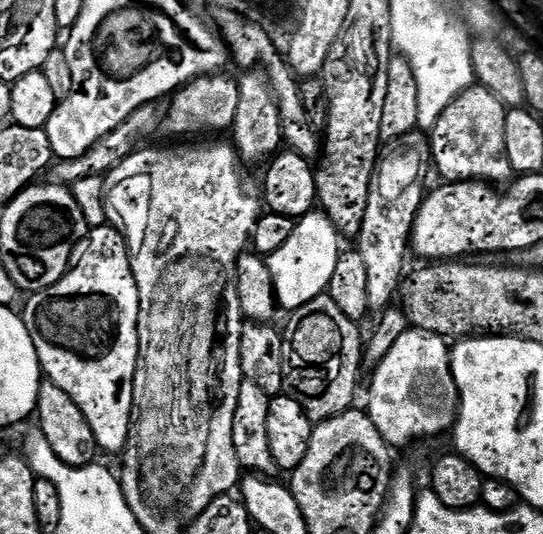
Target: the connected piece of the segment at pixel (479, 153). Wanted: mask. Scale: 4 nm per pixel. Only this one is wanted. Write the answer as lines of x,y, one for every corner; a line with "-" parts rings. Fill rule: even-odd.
479,83
462,91
430,131
431,164
445,182
504,183
513,176
506,155
506,107
-
501,181
501,182
500,182

